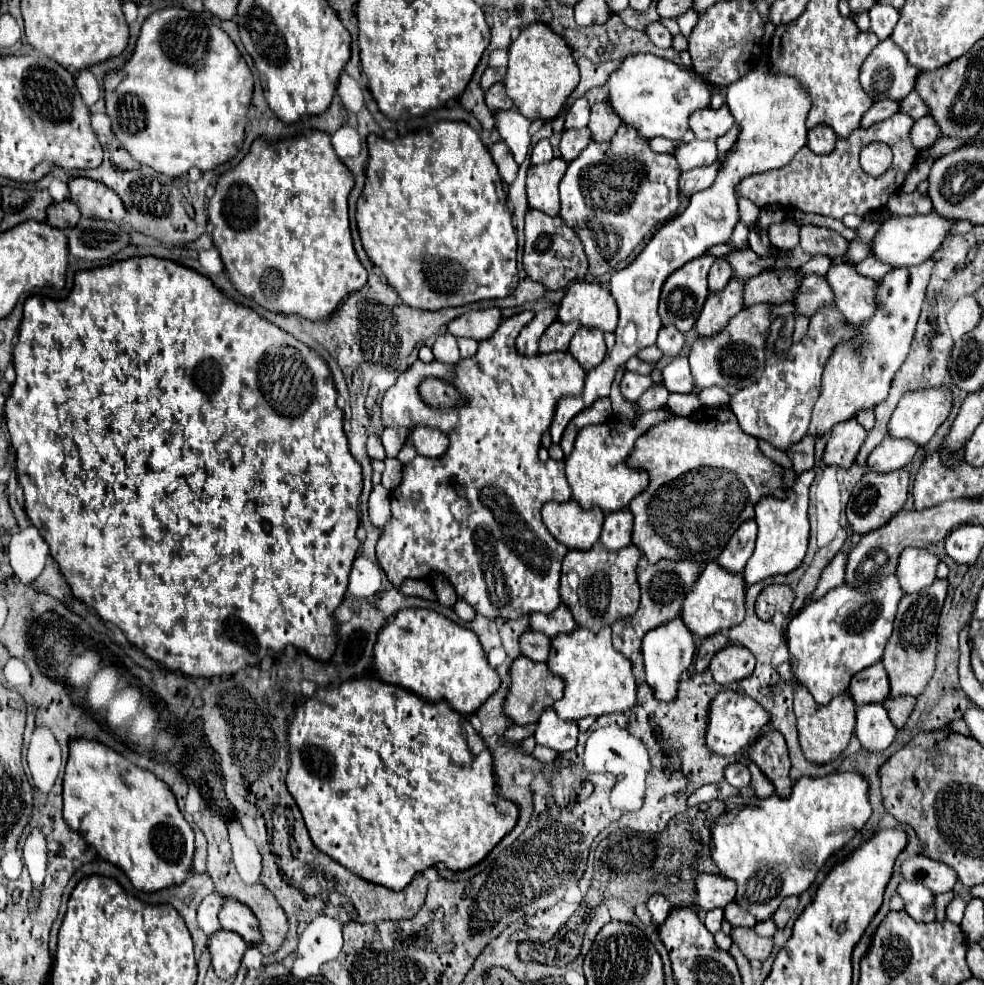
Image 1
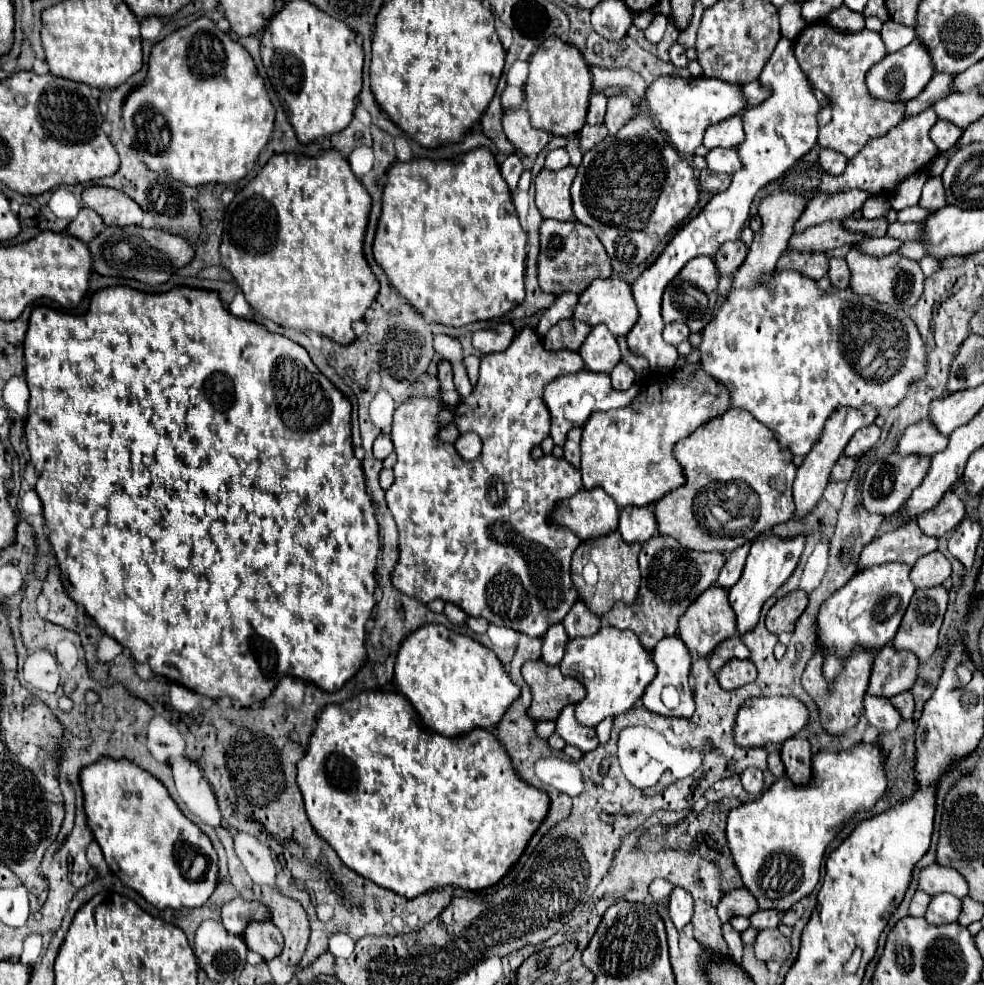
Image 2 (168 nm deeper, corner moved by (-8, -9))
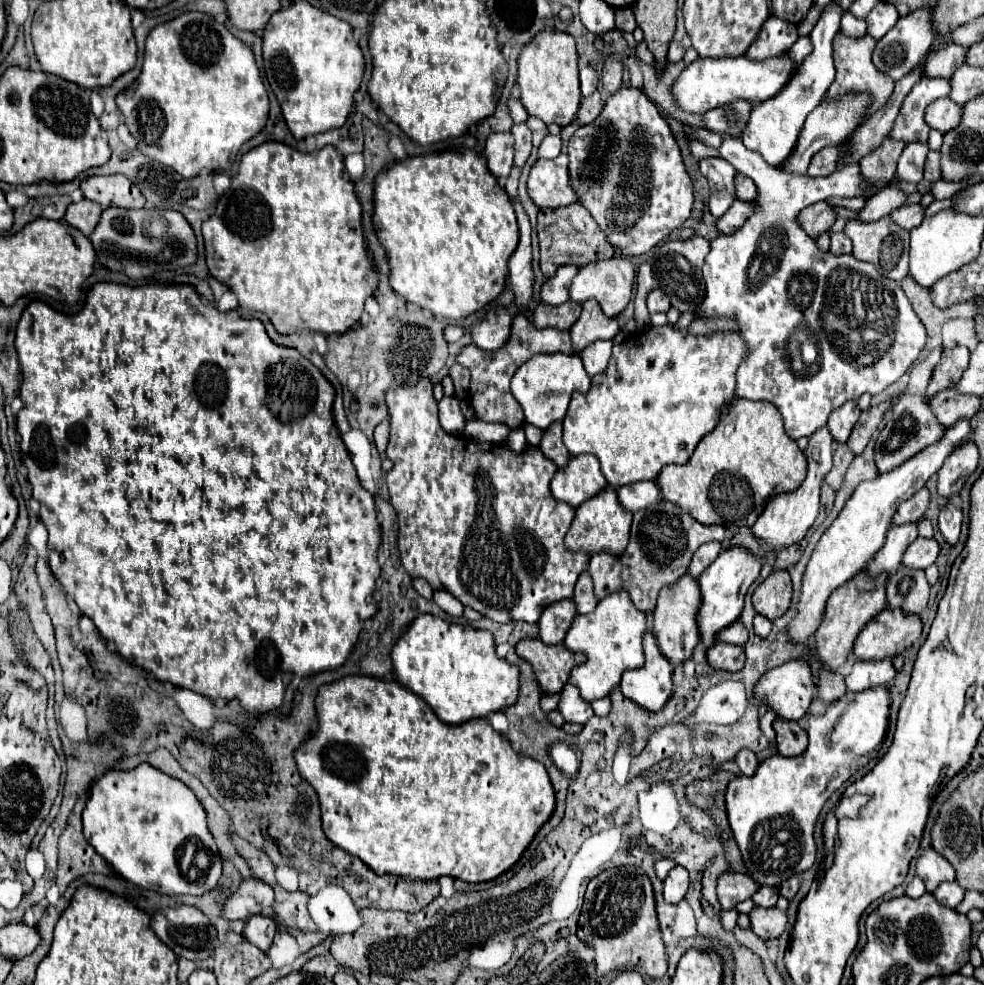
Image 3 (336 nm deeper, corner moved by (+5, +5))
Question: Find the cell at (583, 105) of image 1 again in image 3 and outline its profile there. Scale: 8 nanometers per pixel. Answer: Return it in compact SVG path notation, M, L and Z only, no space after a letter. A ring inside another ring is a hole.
M582 65L580 67L580 83L582 83L582 95L584 97L598 89L600 79L598 79L598 73L596 73L596 69L592 65Z

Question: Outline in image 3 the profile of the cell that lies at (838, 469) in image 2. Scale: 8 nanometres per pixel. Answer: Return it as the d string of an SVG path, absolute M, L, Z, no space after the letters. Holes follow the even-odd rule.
M886 399L886 401L878 403L878 405L872 405L868 411L862 411L862 413L860 413L860 419L858 419L858 423L854 425L852 435L850 435L850 439L848 439L848 447L850 447L856 455L860 455L860 453L866 449L868 441L870 441L872 435L876 433L880 421L884 419L884 415L888 413L890 407L892 407L892 399Z

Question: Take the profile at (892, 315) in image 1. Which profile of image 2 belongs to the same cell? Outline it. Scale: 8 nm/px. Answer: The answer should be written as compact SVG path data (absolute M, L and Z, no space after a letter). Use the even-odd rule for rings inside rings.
M843 407L843 409L835 411L835 415L831 415L831 419L827 419L827 423L823 425L823 435L819 435L819 443L815 443L815 447L811 447L811 451L805 455L805 461L797 469L797 477L793 483L793 497L795 497L795 507L797 507L795 515L807 515L813 511L813 507L821 499L823 489L829 481L829 471L835 465L835 461L841 457L849 439L853 437L855 431L859 431L861 427L867 427L867 423L873 423L877 415L879 415L879 411L875 411L873 407L857 407L857 409Z

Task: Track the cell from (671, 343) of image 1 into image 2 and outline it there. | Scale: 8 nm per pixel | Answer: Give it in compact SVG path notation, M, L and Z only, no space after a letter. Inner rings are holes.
M667 323L663 329L663 339L665 339L665 343L677 347L679 343L689 341L689 329L683 323Z

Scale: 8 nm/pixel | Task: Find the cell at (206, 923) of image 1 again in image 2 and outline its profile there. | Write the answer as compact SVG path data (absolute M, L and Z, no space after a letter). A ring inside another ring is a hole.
M233 899L221 907L221 923L227 933L241 935L249 921L265 921L265 907L261 903L251 903L245 899Z

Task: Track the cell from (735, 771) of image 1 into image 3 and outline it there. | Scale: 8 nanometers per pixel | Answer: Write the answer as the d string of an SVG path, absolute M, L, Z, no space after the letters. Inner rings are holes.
M742 749L738 755L736 755L736 765L740 767L740 773L742 775L754 775L756 767L758 767L758 759L754 755L754 751L750 749Z

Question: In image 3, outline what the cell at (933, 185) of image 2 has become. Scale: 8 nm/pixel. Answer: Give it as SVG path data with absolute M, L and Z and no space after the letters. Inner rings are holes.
M928 151L926 167L924 167L924 179L928 181L938 181L940 179L940 153L938 151Z

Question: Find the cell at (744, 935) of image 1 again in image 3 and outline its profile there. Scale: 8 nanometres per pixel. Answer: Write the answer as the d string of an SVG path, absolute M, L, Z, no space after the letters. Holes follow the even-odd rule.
M754 907L750 913L750 923L752 923L752 931L762 937L762 939L772 939L772 937L780 937L782 931L786 929L786 913L780 911L778 907L770 907L770 909L762 909L762 907Z

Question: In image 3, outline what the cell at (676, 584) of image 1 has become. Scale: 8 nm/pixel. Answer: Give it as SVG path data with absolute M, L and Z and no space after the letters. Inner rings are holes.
M658 501L646 509L634 513L630 541L622 553L622 557L614 557L610 553L594 553L590 559L590 575L594 579L594 593L598 599L604 599L608 593L626 589L634 601L634 605L650 613L656 605L656 597L664 585L672 585L682 575L686 575L686 567L694 555L694 551L708 541L724 539L724 525L702 525L694 521L688 513L682 513L678 505L672 501Z

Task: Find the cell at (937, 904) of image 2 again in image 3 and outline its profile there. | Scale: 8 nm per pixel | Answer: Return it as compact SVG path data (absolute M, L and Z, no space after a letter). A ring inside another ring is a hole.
M948 881L948 883L938 885L938 889L936 889L932 895L938 899L938 903L954 909L954 907L964 899L964 893L966 893L966 891L964 891L956 881Z

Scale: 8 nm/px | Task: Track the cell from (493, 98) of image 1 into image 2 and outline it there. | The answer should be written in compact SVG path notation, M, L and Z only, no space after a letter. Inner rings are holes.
M523 107L503 111L501 123L507 139L525 155L537 155L549 141L549 133L535 129L529 121L529 113Z

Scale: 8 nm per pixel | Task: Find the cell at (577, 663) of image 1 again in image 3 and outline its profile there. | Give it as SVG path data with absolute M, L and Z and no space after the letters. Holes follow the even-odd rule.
M624 591L610 593L598 603L598 607L588 615L578 615L564 639L564 645L570 651L586 653L588 659L572 669L572 683L580 689L582 699L594 701L606 697L618 683L626 669L636 669L644 665L642 639L648 631L646 613L636 609L630 601L630 595Z

